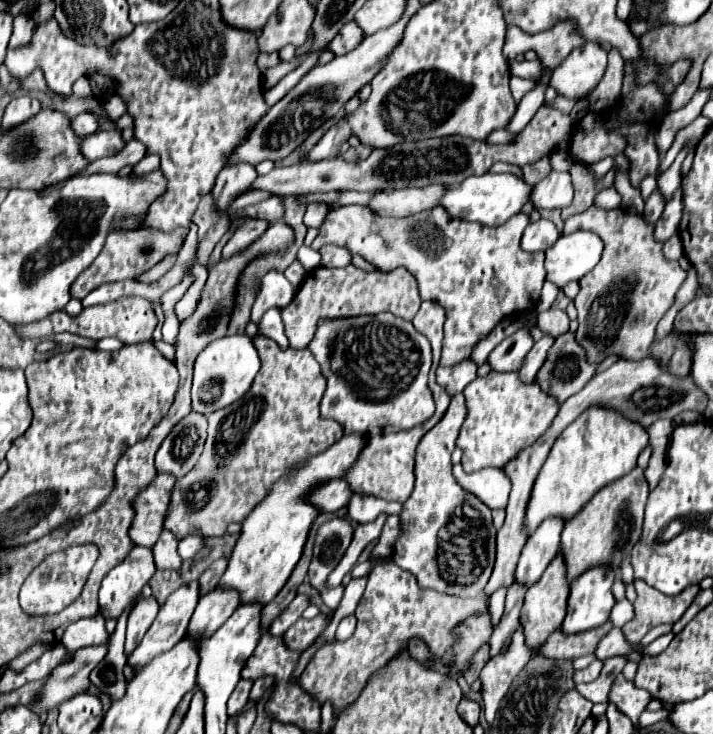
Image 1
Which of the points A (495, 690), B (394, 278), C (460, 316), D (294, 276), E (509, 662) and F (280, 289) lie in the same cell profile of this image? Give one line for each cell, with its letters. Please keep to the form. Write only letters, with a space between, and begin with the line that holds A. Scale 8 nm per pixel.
A E
B
C
D
F

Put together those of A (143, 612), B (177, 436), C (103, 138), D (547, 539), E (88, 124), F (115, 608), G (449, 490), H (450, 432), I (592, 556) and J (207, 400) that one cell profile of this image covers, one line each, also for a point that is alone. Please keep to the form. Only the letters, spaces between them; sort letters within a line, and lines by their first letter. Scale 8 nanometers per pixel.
A
B
C
D
E
F
G H
I
J

